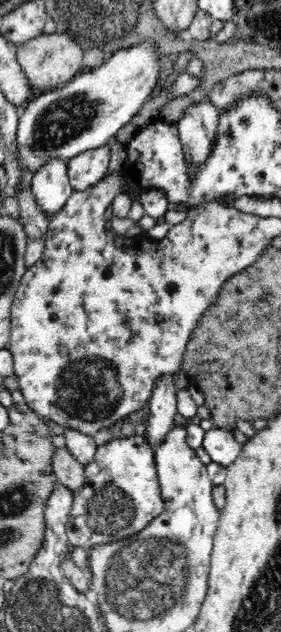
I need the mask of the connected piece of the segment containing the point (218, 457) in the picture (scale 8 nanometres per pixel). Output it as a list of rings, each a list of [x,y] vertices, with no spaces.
[[[213,427],[205,433],[203,448],[211,456],[214,463],[223,467],[233,464],[241,454],[242,445],[228,429]]]

